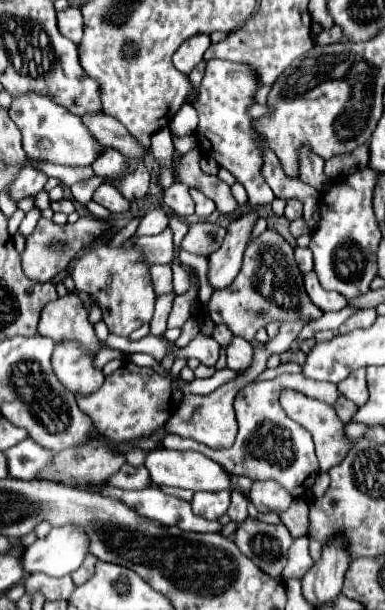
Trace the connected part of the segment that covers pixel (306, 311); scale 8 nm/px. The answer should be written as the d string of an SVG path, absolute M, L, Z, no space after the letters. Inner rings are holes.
M265 231L245 249L243 267L227 291L215 291L207 303L215 325L227 325L233 335L251 341L269 321L289 323L295 319L319 319L323 311L315 307L303 287L303 275L293 259L293 247L277 233Z

